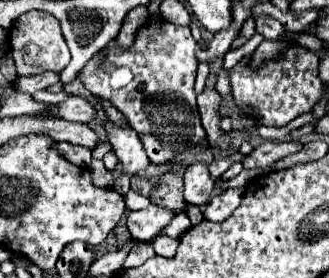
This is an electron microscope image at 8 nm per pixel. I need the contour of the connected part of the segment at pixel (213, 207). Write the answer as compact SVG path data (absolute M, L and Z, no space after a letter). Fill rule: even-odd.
M242 189L224 191L210 199L210 203L206 205L206 211L204 211L204 219L214 221L214 223L224 221L232 215L232 211L240 205L240 201L242 201Z

